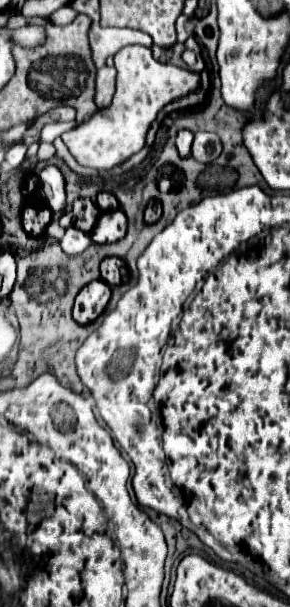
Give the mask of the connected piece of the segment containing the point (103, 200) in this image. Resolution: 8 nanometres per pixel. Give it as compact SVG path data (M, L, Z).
M98 193L96 195L96 205L102 209L102 211L114 211L118 209L118 201L112 193Z

